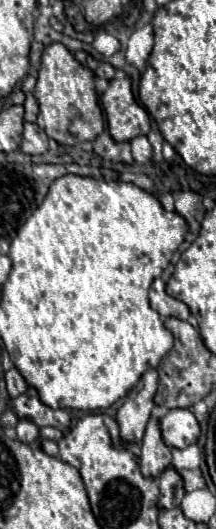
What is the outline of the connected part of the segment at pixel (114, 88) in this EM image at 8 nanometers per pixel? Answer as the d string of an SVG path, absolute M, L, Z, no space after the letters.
M114 77L108 89L102 93L102 105L112 139L130 141L136 135L146 135L150 131L150 117L146 109L134 99L130 77Z

